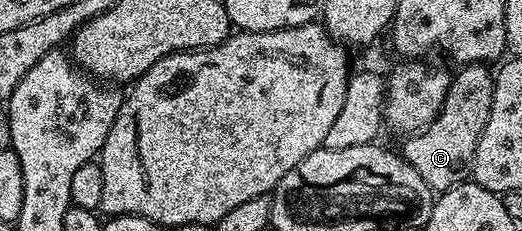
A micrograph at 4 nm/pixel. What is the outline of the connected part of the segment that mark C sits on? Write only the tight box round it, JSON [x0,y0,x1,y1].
[399,63,494,193]

